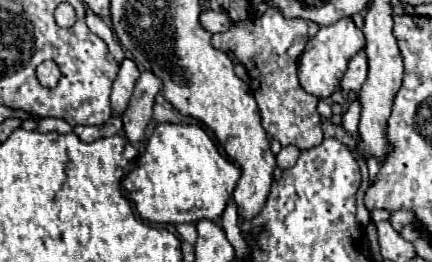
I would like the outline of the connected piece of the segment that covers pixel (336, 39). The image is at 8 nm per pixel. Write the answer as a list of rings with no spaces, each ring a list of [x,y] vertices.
[[[349,16],[337,20],[331,26],[321,26],[319,32],[313,38],[309,38],[307,48],[299,60],[299,82],[301,82],[301,86],[309,94],[315,94],[317,98],[329,98],[333,94],[333,90],[339,86],[339,82],[347,70],[349,60],[359,50],[363,50],[363,46],[365,46],[365,36]]]

